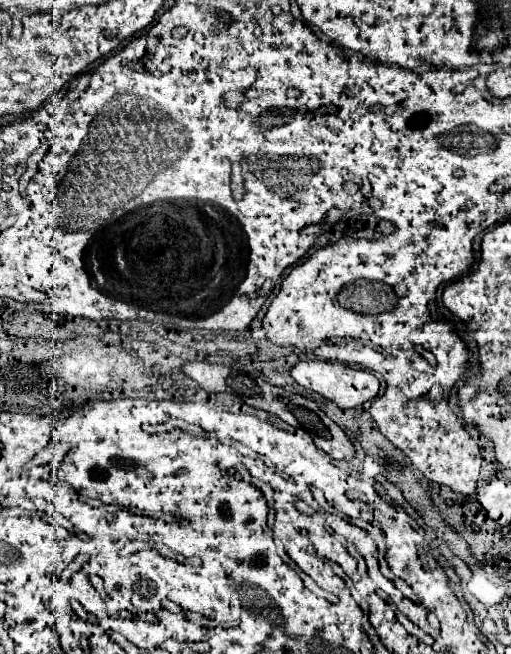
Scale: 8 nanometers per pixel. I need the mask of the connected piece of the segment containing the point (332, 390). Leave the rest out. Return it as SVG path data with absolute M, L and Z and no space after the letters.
M300 361L292 367L292 377L298 385L312 389L316 393L320 393L322 397L334 401L338 407L342 409L350 409L350 407L358 407L370 399L374 399L378 395L378 379L374 377L374 373L370 371L362 371L362 369L354 369L348 367L344 363L330 363L330 361Z

